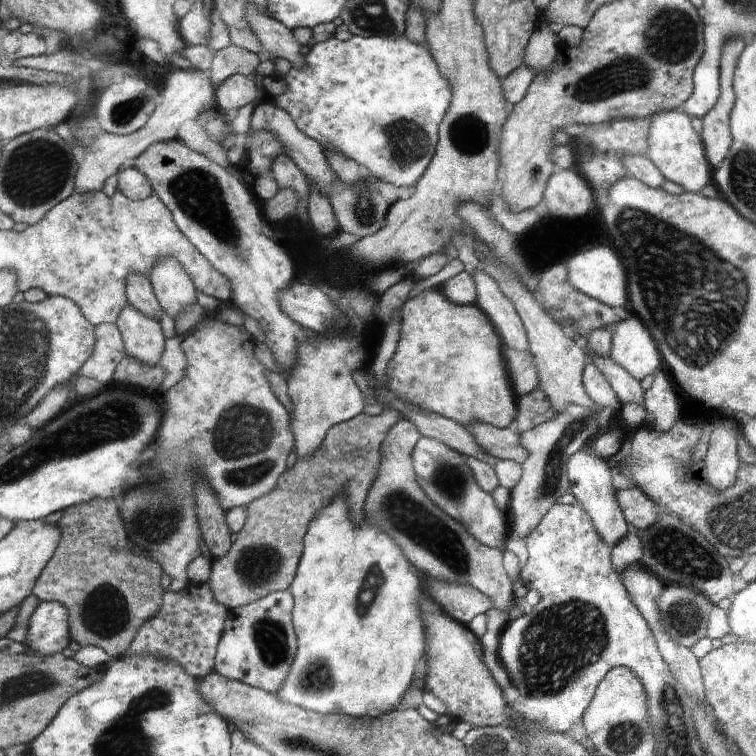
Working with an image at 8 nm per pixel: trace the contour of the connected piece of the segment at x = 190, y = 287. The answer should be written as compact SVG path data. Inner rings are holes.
M167 256L167 259L160 259L149 277L163 310L172 318L196 302L195 280L179 258Z

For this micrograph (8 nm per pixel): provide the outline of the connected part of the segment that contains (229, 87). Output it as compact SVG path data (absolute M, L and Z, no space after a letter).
M232 75L215 89L215 107L221 112L238 110L258 96L254 76Z

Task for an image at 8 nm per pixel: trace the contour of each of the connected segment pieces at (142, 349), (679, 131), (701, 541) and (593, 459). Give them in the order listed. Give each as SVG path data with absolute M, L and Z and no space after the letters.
M128 305L117 323L123 330L128 355L153 365L162 360L167 338L159 318L148 316L134 305Z
M680 108L658 111L651 115L649 128L650 150L647 157L660 170L665 180L682 187L684 192L698 193L698 190L702 190L704 184L710 182L710 164L706 160L707 154L704 154L705 148L702 148L698 134L692 130L688 115Z
M665 512L656 525L642 532L641 541L643 555L640 566L654 573L664 585L678 583L691 586L694 590L703 592L715 605L726 596L734 596L734 576L728 568L728 560L722 558L716 548L696 529L692 530L690 525L674 518L674 515Z
M584 445L582 449L571 454L567 462L567 469L571 481L571 493L576 497L578 504L591 517L591 523L594 525L596 532L599 532L607 545L613 547L626 536L626 533L630 530L630 525L627 523L623 509L617 503L617 490L612 485L612 465L609 461L594 453L592 447Z

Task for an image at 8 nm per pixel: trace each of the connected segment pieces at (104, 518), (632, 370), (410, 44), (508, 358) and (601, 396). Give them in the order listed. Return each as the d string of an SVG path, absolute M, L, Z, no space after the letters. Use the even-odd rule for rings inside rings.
M96 499L70 507L58 524L64 528L65 538L34 593L42 601L60 601L70 609L71 640L81 647L105 648L115 659L122 657L142 627L165 605L168 589L162 586L164 567L156 559L133 551L118 500Z
M630 313L625 319L620 319L613 327L611 349L609 355L620 363L634 378L641 381L648 374L656 372L660 367L660 355L658 344L648 332L643 321L636 314Z
M402 33L397 37L361 37L360 35L352 35L347 41L341 41L332 35L324 42L309 44L305 48L305 59L307 60L306 69L291 68L290 73L286 77L282 77L289 86L288 92L272 97L277 107L283 108L293 116L296 126L310 138L317 140L322 148L332 147L344 153L346 156L352 157L362 169L372 175L375 179L382 179L390 182L394 186L410 186L414 184L424 174L428 164L434 156L435 148L439 139L439 126L447 113L450 101L453 97L453 88L447 77L440 72L438 61L431 53L431 49L424 43L411 41Z
M504 349L505 362L508 363L509 375L517 394L524 396L539 388L539 378L534 357L530 351Z
M590 362L587 363L583 370L582 382L586 394L596 404L602 408L605 406L612 408L615 416L619 414L622 407L619 399L606 378L604 378L604 375L596 368L596 365Z

